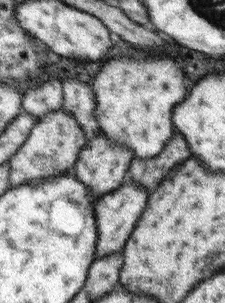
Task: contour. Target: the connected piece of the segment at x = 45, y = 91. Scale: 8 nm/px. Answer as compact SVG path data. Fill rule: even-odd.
M58 74L37 87L27 90L25 95L25 112L42 120L47 114L59 111L65 103L65 84Z

